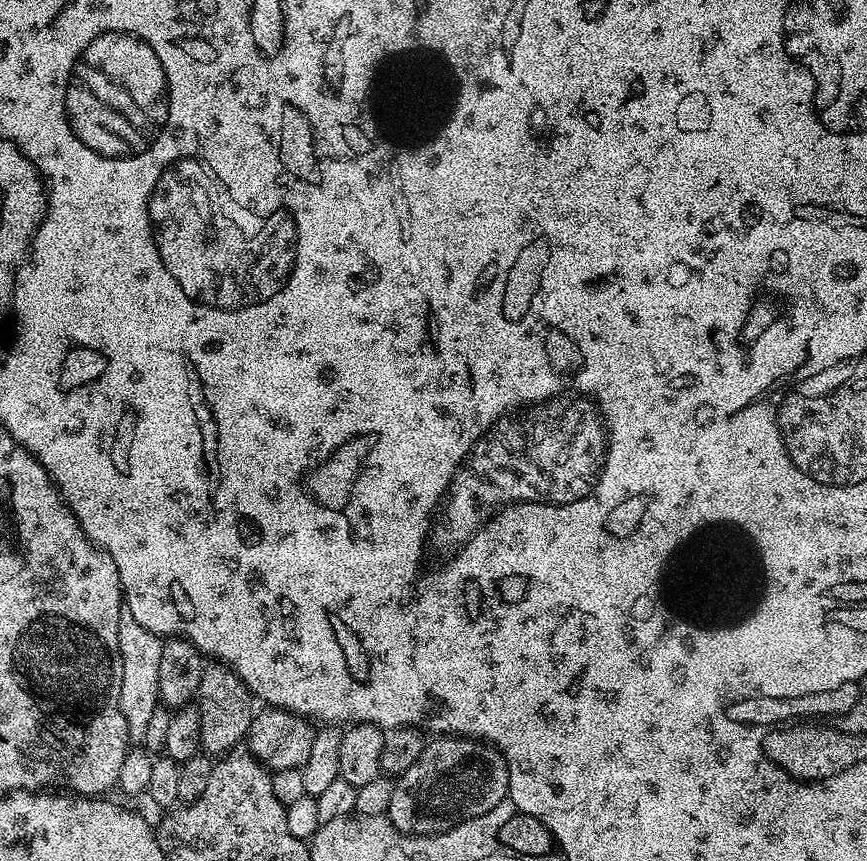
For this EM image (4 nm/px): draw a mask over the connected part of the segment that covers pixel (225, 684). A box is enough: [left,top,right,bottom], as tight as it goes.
[195,662,256,756]

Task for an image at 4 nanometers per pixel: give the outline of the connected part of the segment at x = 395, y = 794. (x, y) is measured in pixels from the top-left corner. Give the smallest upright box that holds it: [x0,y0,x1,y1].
[387,734,508,830]

